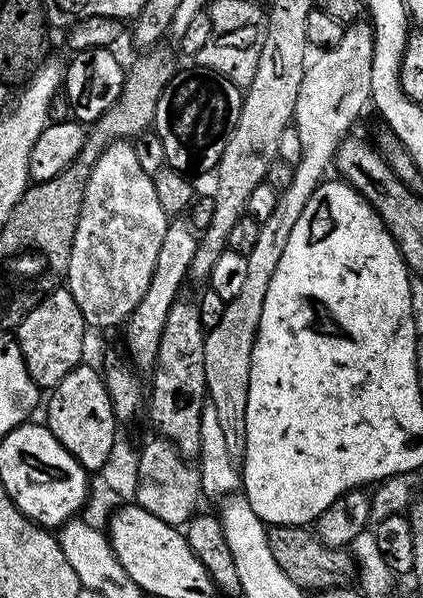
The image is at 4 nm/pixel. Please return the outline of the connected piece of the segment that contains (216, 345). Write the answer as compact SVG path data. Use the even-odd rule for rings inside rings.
M367 20L348 25L336 46L324 49L320 58L312 57L300 91L297 92L293 128L301 140L303 155L295 165L295 175L288 189L279 194L279 203L269 217L262 219L257 244L253 252L247 254L247 275L245 285L232 302L222 307L223 315L212 330L204 337L204 380L206 397L217 412L221 428L228 432L243 430L245 408L247 407L247 385L251 367L251 349L255 347L255 335L259 329L259 317L265 300L265 292L281 252L293 232L293 224L304 217L303 209L315 194L319 181L327 166L332 165L335 151L340 142L352 133L351 125L363 114L363 109L371 102L371 69L373 68L373 48L375 31Z

